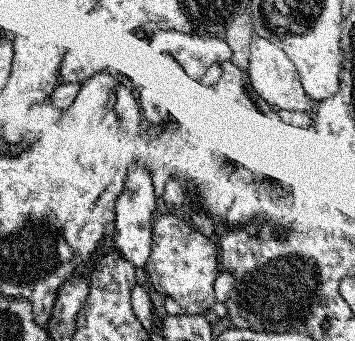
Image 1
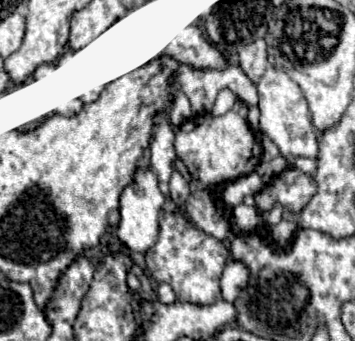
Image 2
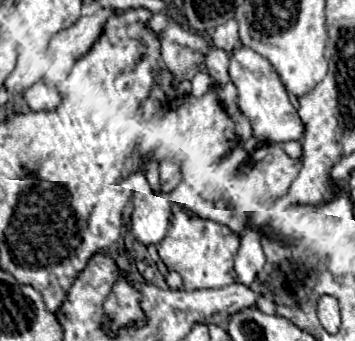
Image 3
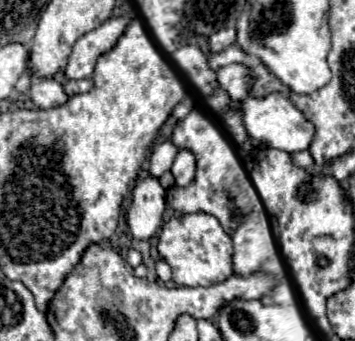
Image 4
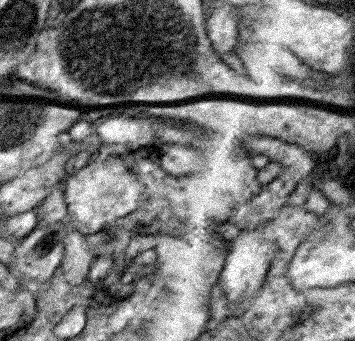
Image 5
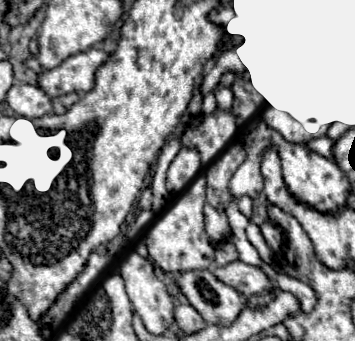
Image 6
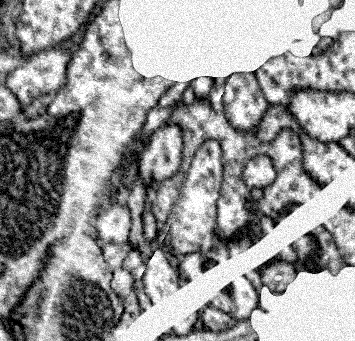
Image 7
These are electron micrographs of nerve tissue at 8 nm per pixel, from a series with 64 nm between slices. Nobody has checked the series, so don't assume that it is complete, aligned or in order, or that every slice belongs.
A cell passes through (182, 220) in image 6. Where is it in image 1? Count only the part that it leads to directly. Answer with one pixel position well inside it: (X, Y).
(184, 266)

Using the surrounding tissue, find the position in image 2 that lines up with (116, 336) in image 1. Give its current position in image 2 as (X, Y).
(111, 329)

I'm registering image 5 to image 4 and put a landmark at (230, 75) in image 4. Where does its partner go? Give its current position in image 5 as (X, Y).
(293, 205)

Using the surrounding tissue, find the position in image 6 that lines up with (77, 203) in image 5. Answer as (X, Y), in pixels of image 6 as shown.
(181, 262)

